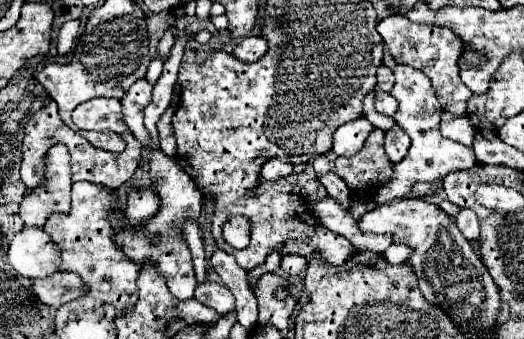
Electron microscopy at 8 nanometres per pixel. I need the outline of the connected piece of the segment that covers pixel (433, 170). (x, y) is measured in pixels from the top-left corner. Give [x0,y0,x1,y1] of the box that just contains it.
[375,63,477,203]

